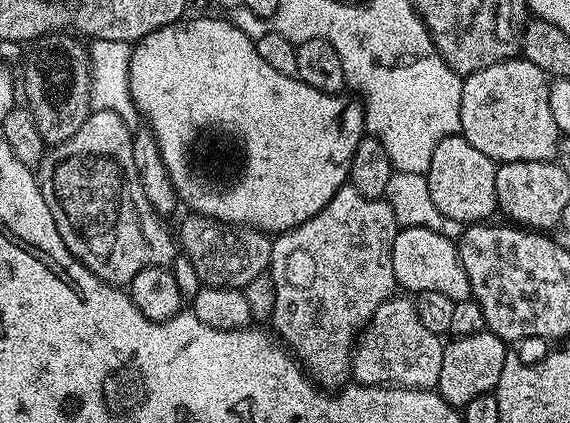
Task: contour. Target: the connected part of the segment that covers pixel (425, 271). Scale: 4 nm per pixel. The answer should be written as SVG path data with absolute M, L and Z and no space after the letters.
M417 226L399 230L390 256L394 282L403 292L444 293L444 297L453 303L471 298L468 273L464 273L464 265L458 256L458 244L444 234L441 230Z

